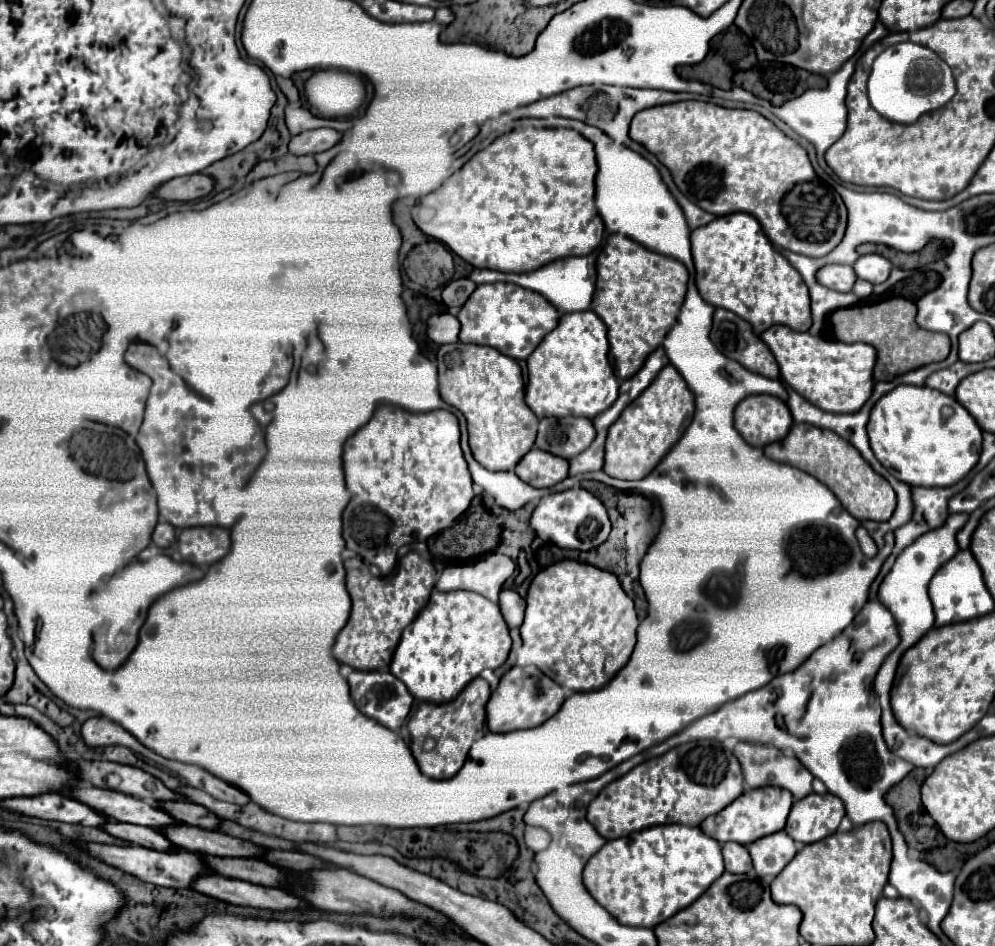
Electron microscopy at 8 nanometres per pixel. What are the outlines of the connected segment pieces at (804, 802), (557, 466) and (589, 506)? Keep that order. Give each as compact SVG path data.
M810 794L792 806L784 830L796 842L814 844L834 834L844 814L844 804L834 794Z
M532 448L514 468L520 480L528 482L534 488L550 488L562 482L568 476L568 462L564 458L556 458L544 450Z
M570 488L558 494L544 496L532 512L530 526L534 528L538 538L542 538L544 542L554 542L558 548L566 550L598 548L610 534L610 520L604 504L584 488Z

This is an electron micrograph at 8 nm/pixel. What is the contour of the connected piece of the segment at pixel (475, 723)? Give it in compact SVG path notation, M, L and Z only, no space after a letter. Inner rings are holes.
M474 678L452 702L432 704L432 702L416 700L412 704L412 714L408 714L404 726L400 728L400 734L404 742L410 746L418 762L418 768L424 776L434 780L446 780L452 778L464 766L472 742L476 740L478 732L484 728L488 698L490 698L488 682L484 678ZM426 738L432 738L436 742L434 750L430 752L424 750Z

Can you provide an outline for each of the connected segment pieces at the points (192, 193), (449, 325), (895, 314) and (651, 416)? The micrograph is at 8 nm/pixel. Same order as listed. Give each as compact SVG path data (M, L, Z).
M192 174L192 176L180 176L166 184L162 184L154 196L162 200L196 200L212 192L216 180L206 174Z
M434 314L428 320L428 338L436 344L452 344L458 340L460 322L452 314Z
M890 298L874 306L852 306L832 314L836 338L842 342L866 342L878 350L874 380L892 380L894 376L940 362L950 354L950 338L942 332L928 332L916 324L916 304L906 298Z
M672 364L664 366L660 374L654 378L654 382L632 404L628 404L620 418L610 426L606 438L604 472L620 480L642 480L682 438L684 430L692 422L692 416L694 394L688 390L686 382Z

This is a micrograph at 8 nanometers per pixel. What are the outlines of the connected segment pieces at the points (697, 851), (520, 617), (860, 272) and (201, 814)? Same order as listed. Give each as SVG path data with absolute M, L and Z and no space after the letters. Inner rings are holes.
M666 824L652 826L630 836L606 842L586 864L584 868L584 886L590 896L606 908L612 918L616 918L624 926L642 926L654 928L660 922L668 920L682 908L690 906L696 898L700 898L714 880L724 874L722 862L722 844L714 838L706 836L700 828L684 826L684 824Z
M502 590L498 604L500 604L500 610L502 610L508 626L520 628L524 622L524 610L526 610L524 598L520 598L520 594L514 590Z
M866 254L866 256L860 256L856 260L854 270L856 270L856 276L860 280L866 280L866 282L872 282L872 284L880 284L880 282L884 282L890 276L892 264L890 264L890 260L886 260L880 254Z
M168 800L168 802L158 802L158 806L162 810L168 810L174 818L180 818L180 822L190 824L190 826L216 830L220 824L220 820L216 820L216 816L212 812L204 810L198 804L190 804L190 802L182 802L182 800Z

